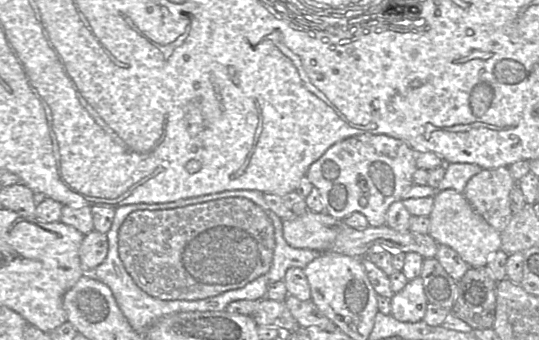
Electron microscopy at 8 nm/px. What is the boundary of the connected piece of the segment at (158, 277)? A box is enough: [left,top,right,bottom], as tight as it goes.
[118,197,274,300]

